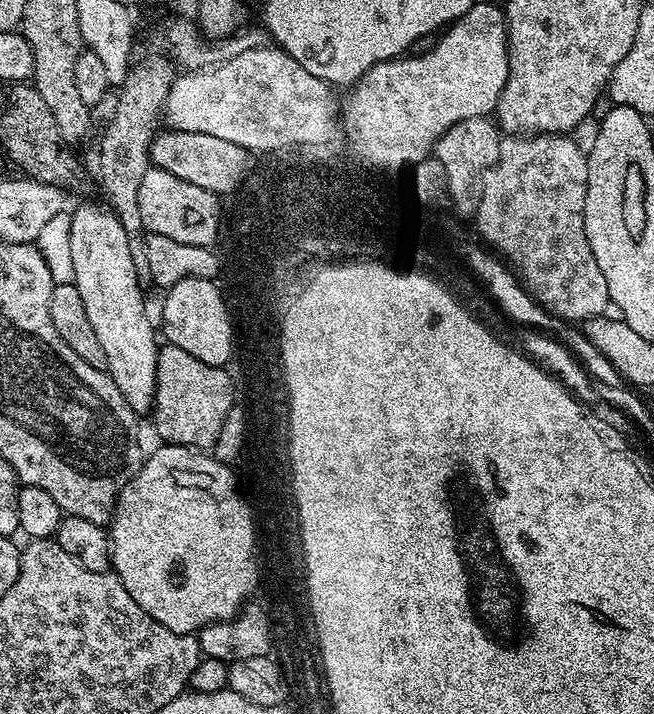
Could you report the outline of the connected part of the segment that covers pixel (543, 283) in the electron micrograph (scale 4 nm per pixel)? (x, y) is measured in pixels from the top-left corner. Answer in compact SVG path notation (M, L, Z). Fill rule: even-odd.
M549 134L547 136L514 136L509 135L500 141L500 153L494 162L484 171L487 177L485 184L484 204L481 205L480 227L485 236L500 245L508 256L520 265L521 270L516 274L522 281L523 287L529 296L544 309L565 322L583 322L592 320L595 316L604 315L604 307L609 301L606 278L602 278L602 270L598 267L598 258L594 258L594 250L590 250L590 242L586 238L586 226L584 225L584 211L586 210L586 186L588 185L588 157L585 149L579 148L568 134Z

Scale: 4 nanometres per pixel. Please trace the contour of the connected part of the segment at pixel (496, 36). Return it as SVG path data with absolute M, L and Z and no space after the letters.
M478 2L474 6L470 6L470 10L466 14L462 14L458 19L447 25L446 31L439 39L440 38L441 40L438 41L429 52L424 52L421 56L405 54L397 59L376 64L364 77L362 77L362 79L356 81L355 84L347 89L348 97L343 97L342 100L346 113L346 120L348 116L349 142L347 141L347 143L350 145L351 155L355 157L360 164L361 162L369 164L372 168L400 168L403 164L414 166L419 160L427 158L433 149L435 149L438 138L442 138L442 134L446 134L446 130L450 130L450 126L454 126L466 118L488 116L489 114L495 113L496 103L502 94L502 90L506 86L506 78L508 77L508 21L506 19L505 9L501 7L501 5L499 8L496 4Z

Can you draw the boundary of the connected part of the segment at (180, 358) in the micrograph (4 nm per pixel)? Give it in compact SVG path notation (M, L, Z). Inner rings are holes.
M165 343L156 353L156 432L166 444L181 444L197 450L211 449L222 434L222 426L237 403L236 388L227 371L206 362L198 362L194 354Z

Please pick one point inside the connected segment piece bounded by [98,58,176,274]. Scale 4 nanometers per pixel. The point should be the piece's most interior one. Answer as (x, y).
(125, 151)

